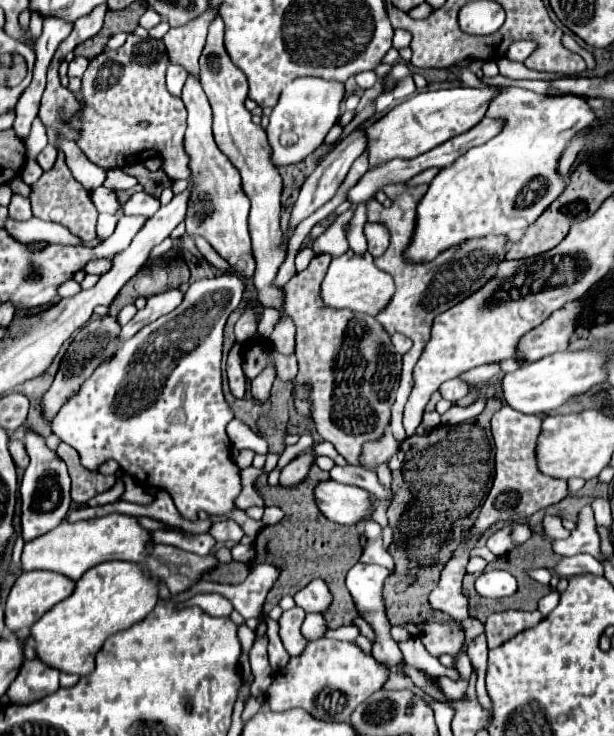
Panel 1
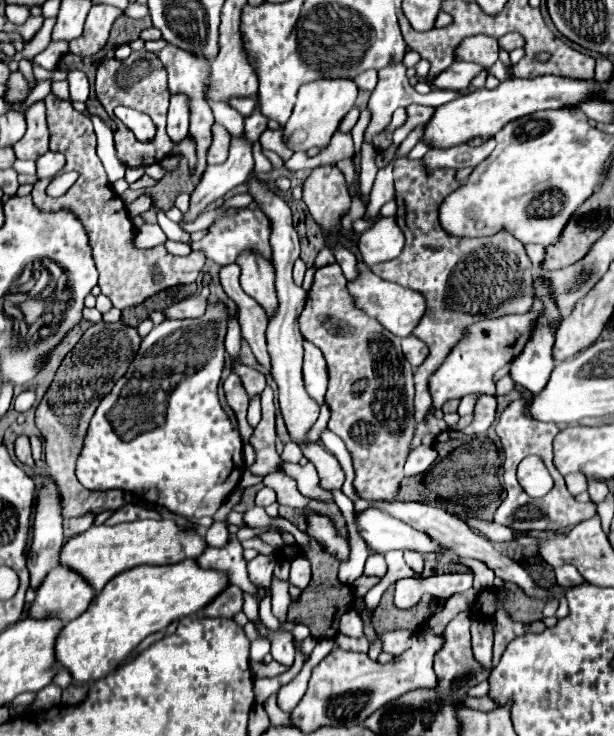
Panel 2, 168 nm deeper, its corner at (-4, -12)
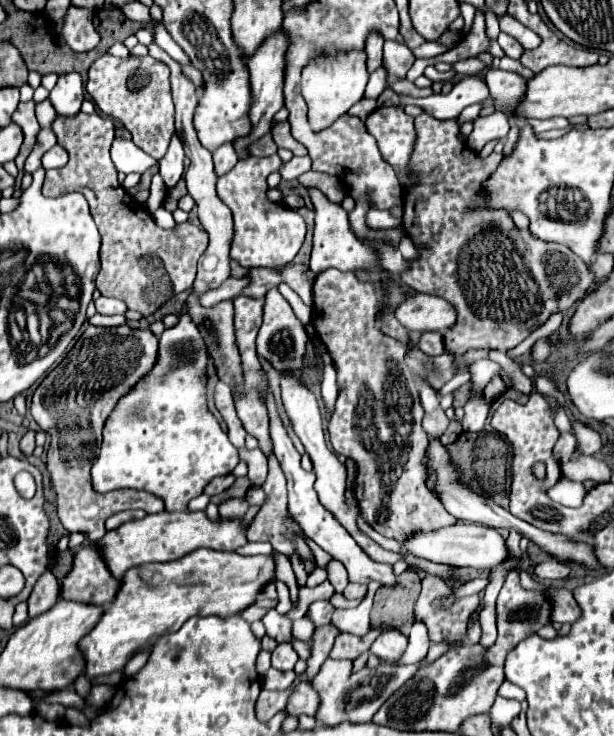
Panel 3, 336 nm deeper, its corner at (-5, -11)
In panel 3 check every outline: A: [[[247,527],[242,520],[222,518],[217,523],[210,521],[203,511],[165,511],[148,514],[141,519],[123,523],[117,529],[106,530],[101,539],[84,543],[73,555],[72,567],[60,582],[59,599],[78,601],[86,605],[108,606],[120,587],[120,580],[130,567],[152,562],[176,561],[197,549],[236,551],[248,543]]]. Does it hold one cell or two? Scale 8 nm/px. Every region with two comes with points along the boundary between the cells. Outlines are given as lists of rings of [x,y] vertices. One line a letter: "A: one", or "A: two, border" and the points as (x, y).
A: two, border (93, 543), (106, 569), (115, 578), (120, 579)

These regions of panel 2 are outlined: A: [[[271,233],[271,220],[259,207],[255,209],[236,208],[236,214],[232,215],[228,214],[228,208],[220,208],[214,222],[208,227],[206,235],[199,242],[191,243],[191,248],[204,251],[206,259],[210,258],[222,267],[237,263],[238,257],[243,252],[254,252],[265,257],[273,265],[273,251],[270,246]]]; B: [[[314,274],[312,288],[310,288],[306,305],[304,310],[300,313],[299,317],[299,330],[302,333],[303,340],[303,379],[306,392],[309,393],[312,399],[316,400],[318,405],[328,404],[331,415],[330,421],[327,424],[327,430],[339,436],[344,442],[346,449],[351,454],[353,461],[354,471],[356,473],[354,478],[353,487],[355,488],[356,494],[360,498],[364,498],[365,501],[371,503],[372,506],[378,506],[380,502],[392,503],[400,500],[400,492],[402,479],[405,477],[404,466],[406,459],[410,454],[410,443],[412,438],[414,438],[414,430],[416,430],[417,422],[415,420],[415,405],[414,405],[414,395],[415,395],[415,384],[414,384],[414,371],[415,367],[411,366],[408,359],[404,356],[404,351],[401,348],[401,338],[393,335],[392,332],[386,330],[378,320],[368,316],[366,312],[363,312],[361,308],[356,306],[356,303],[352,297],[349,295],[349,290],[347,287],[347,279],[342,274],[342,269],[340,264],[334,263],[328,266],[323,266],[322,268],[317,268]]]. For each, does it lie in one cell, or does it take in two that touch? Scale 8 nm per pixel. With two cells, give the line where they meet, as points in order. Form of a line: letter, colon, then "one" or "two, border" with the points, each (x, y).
A: one
B: two, border (305, 339), (310, 341), (321, 352), (326, 363), (328, 382), (324, 394), (325, 400)

